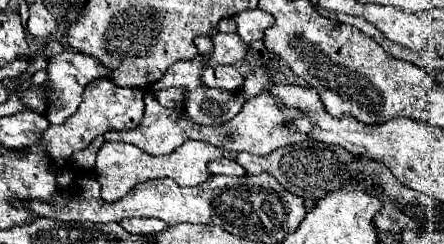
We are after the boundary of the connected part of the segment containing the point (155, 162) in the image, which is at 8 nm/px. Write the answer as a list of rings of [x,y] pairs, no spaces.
[[[196,140],[184,142],[178,150],[174,150],[172,154],[166,154],[166,156],[150,156],[126,142],[104,142],[104,146],[100,148],[100,152],[96,156],[94,174],[96,174],[96,180],[100,182],[102,200],[116,202],[122,196],[126,196],[126,192],[130,192],[136,184],[152,180],[152,178],[168,176],[168,178],[176,180],[180,186],[198,186],[210,178],[208,164],[212,160],[220,160],[220,158],[222,158],[222,148],[216,148],[208,142],[196,142]]]

